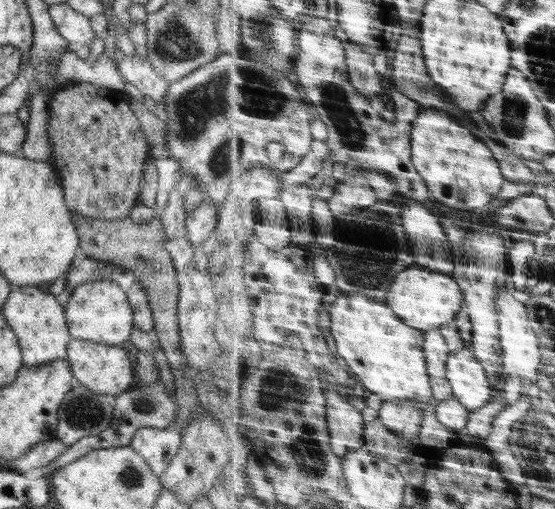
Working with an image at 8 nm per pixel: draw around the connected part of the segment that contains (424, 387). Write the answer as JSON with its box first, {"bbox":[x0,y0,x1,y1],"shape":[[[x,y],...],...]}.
{"bbox":[333,294,456,448],"shape":[[[345,294],[333,304],[333,334],[339,344],[339,352],[347,358],[347,364],[351,366],[350,371],[363,382],[367,393],[377,393],[386,401],[407,400],[415,401],[423,407],[423,430],[422,444],[427,446],[439,446],[449,448],[456,436],[456,431],[445,426],[438,418],[437,407],[433,405],[435,399],[434,388],[428,370],[429,362],[425,352],[426,331],[413,328],[402,319],[386,302],[370,298],[365,294]]]}

